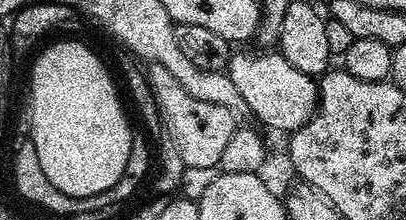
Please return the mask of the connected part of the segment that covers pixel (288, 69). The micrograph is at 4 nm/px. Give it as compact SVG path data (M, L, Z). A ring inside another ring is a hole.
M277 51L258 52L262 53L255 57L235 52L228 66L230 78L256 120L263 121L270 129L283 129L283 134L289 135L314 117L314 110L318 108L318 81L304 75L304 71L296 71L296 67Z

